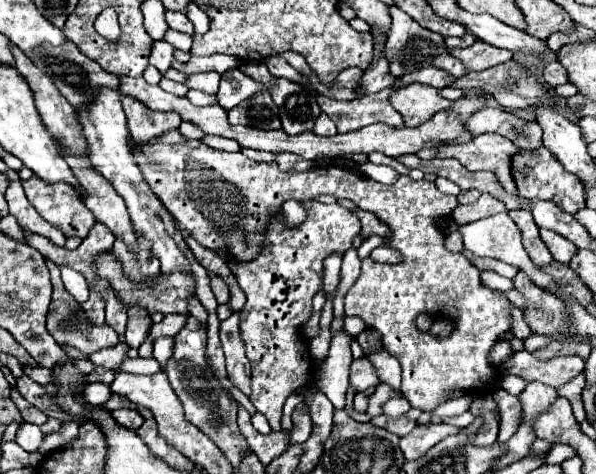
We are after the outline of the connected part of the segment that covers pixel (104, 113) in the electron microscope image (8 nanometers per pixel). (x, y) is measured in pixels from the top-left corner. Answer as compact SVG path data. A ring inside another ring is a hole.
M113 89L99 91L99 99L95 101L95 107L87 111L87 115L77 115L79 123L83 125L83 135L87 135L87 143L91 145L91 163L93 167L115 187L115 191L125 199L133 229L151 241L151 253L161 261L161 273L191 273L191 265L185 259L185 255L179 251L175 241L165 233L163 221L159 217L159 211L163 209L163 203L159 197L151 191L147 181L143 179L143 173L139 165L133 161L133 145L131 145L131 135L127 129L123 105L119 99L119 93Z

